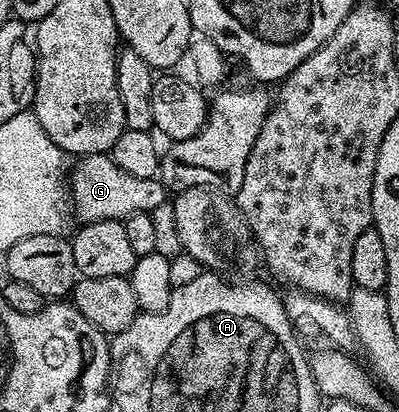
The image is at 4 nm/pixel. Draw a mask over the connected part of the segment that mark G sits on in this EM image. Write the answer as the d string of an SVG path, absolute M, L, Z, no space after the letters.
M106 153L82 157L71 170L71 206L80 223L124 220L135 212L153 211L168 199L168 191L158 177L136 178L121 170Z

